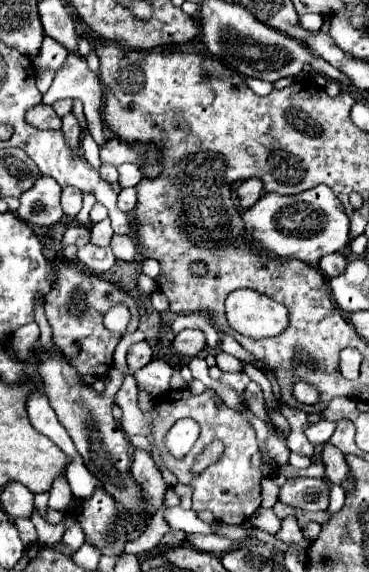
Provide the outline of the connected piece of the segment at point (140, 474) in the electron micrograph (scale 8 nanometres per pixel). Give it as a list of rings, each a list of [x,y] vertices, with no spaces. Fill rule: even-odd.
[[[134,449],[134,461],[130,471],[132,471],[132,479],[140,483],[140,489],[144,491],[144,499],[148,499],[148,517],[152,519],[152,515],[164,505],[164,493],[168,485],[164,483],[160,471],[156,469],[154,461],[146,451]]]

